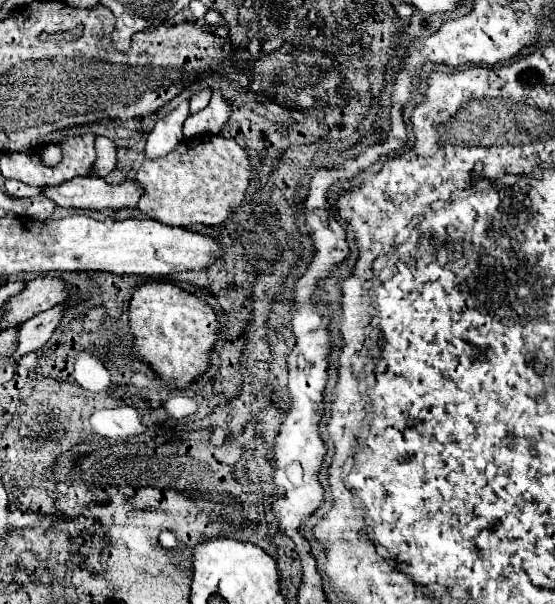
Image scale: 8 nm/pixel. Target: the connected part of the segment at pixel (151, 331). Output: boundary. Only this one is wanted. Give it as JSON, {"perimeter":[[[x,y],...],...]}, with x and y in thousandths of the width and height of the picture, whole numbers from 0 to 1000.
{"perimeter":[[[270,465],[270,469],[252,472],[245,478],[245,485],[238,488],[231,525],[234,525],[238,555],[245,558],[241,584],[256,598],[274,604],[274,611],[292,624],[295,637],[303,637],[306,644],[332,644],[357,621],[368,618],[368,611],[375,608],[375,588],[378,588],[378,581],[382,581],[382,575],[386,575],[389,561],[393,561],[393,535],[389,535],[386,515],[364,495],[335,485],[332,478],[324,478],[314,469]]]}

